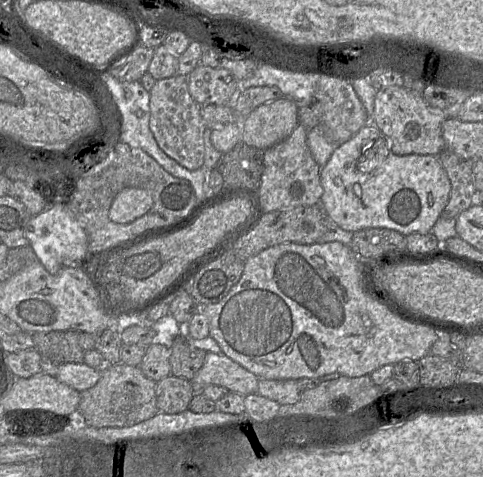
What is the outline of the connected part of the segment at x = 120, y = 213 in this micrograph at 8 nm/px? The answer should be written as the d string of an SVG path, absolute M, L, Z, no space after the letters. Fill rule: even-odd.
M124 188L114 198L109 219L117 224L128 224L145 215L153 206L151 192L141 188Z

